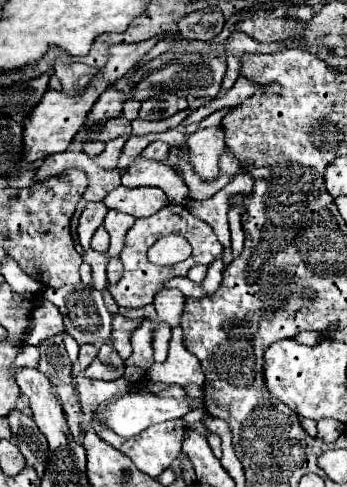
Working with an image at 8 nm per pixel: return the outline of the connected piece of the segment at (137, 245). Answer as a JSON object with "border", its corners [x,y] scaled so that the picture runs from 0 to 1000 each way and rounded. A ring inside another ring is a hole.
{"border":[[[481,419],[452,439],[429,444],[429,448],[395,448],[389,460],[372,468],[366,489],[360,489],[360,505],[349,513],[354,567],[349,567],[349,575],[337,583],[314,583],[314,600],[343,628],[406,632],[441,622],[447,604],[473,591],[473,581],[481,577],[476,575],[478,556],[490,561],[490,556],[501,554],[507,556],[504,563],[519,563],[516,559],[522,554],[522,565],[536,567],[545,552],[562,546],[562,542],[608,542],[614,534],[625,534],[637,526],[643,526],[643,505],[620,489],[620,476],[608,472],[608,464],[597,464],[585,452],[562,448],[522,419]],[[487,480],[527,485],[550,501],[550,509],[556,509],[550,526],[527,534],[527,538],[516,538],[516,542],[499,542],[499,546],[452,546],[452,542],[435,542],[424,534],[424,513],[435,509],[441,497],[452,497],[458,489]]]}

